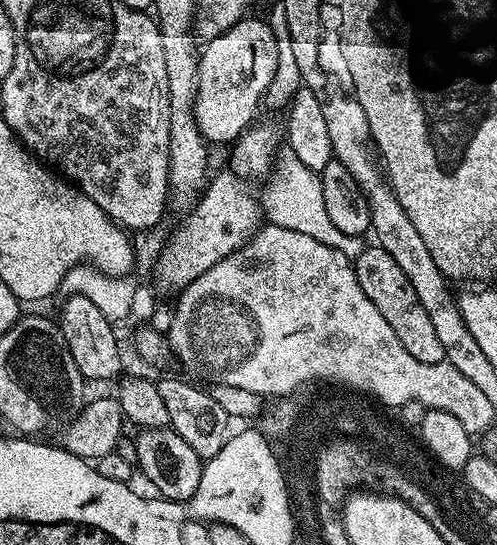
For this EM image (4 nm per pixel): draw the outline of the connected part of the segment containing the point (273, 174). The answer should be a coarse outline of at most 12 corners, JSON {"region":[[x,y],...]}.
{"region":[[278,150],[261,192],[270,224],[354,259],[364,238],[333,227],[320,174]]}

